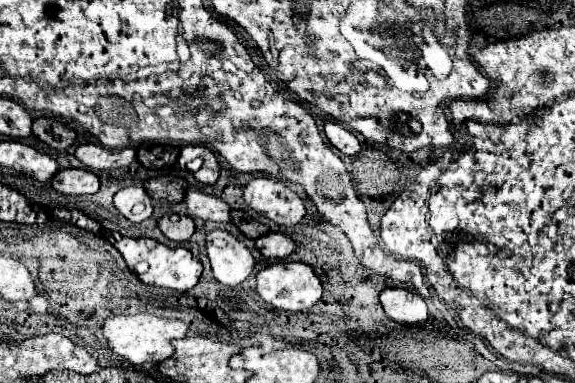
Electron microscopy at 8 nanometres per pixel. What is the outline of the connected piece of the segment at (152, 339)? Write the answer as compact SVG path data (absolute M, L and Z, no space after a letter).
M146 312L134 314L134 316L110 316L104 320L104 336L110 342L110 348L114 350L114 354L130 360L134 366L144 366L144 364L160 364L164 360L168 360L174 354L174 346L172 340L176 338L184 338L188 334L188 324L182 320L174 320L174 318L160 318L160 316L152 316Z

